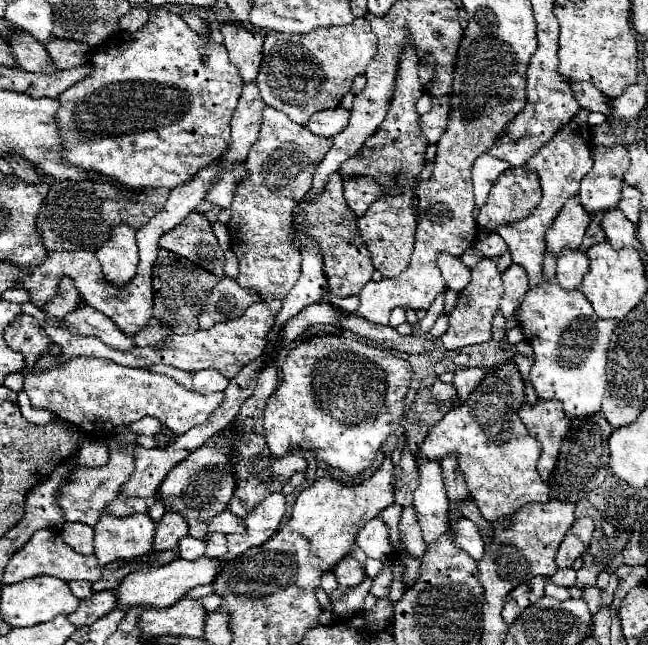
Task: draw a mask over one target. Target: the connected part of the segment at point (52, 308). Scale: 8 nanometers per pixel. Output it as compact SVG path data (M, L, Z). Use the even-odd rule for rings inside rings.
M64 277L60 281L60 287L58 287L58 295L44 305L44 311L52 317L58 317L58 319L64 319L64 315L76 311L76 307L82 305L82 297L80 293L76 291L72 279Z

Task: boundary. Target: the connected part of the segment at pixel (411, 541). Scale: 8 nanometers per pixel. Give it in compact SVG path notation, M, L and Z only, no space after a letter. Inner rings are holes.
M406 507L400 519L400 533L402 533L402 541L404 541L404 549L406 553L414 555L414 557L422 557L426 551L426 543L422 539L422 531L416 519L416 511L414 507Z

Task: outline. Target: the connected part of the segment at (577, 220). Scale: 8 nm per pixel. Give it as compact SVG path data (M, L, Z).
M572 197L564 203L560 209L558 217L546 231L546 247L554 253L560 255L562 247L580 247L586 227L590 225L592 217L584 215L584 207L580 207L580 199Z

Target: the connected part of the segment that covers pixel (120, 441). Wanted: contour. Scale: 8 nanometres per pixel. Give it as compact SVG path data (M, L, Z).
M118 427L114 431L114 437L108 439L108 445L118 445L120 451L110 453L110 461L104 467L76 467L76 471L72 471L72 475L68 477L68 483L64 483L58 491L56 491L56 499L58 505L62 509L62 515L66 521L80 521L86 523L90 527L94 527L104 511L104 507L116 499L120 487L128 481L128 477L134 471L134 455L132 455L132 447L136 447L136 437L128 427Z

